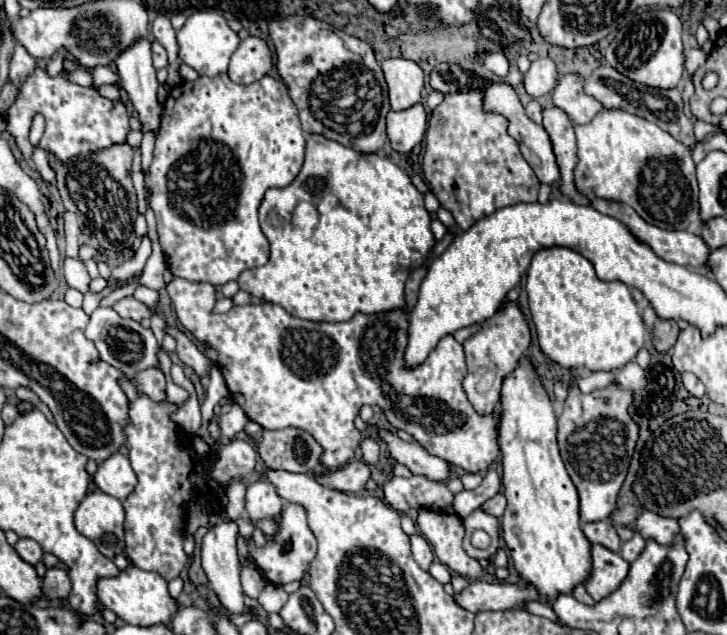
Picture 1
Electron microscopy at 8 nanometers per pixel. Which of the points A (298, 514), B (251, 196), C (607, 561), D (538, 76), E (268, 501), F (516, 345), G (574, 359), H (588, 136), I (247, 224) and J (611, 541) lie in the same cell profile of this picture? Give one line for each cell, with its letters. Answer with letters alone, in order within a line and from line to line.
A
B I
C
D
E
F
G
H
J

